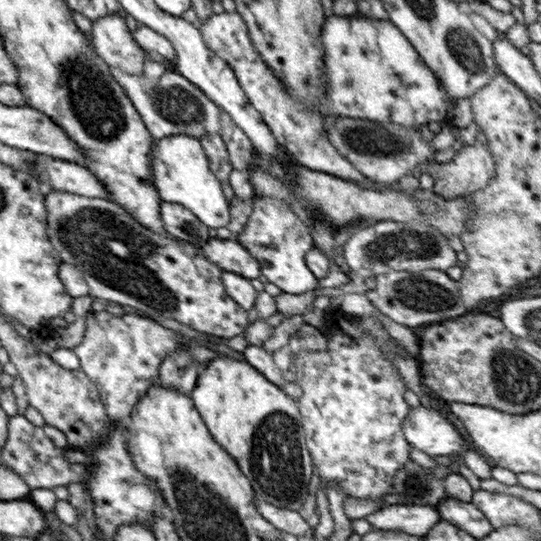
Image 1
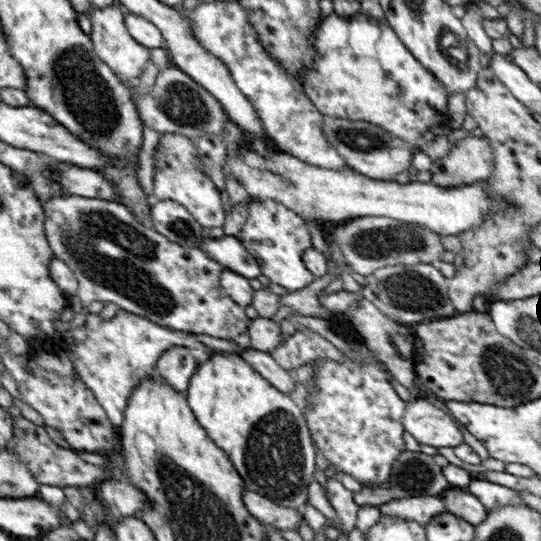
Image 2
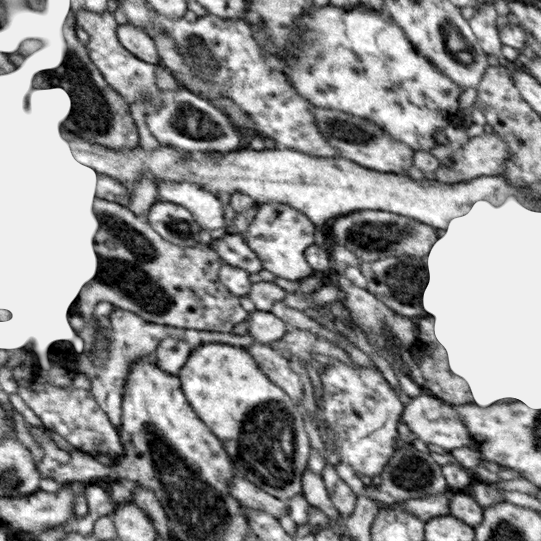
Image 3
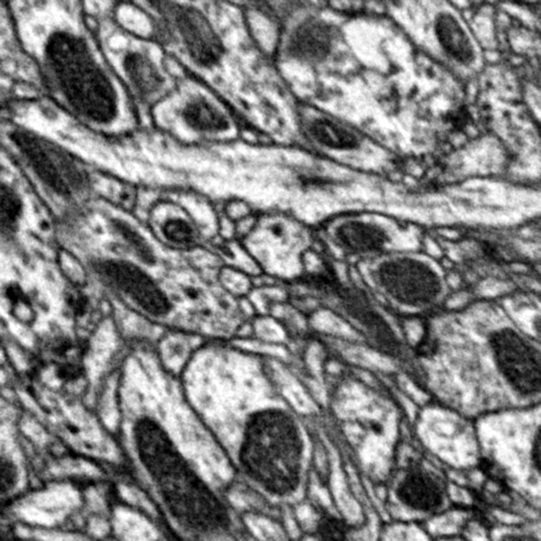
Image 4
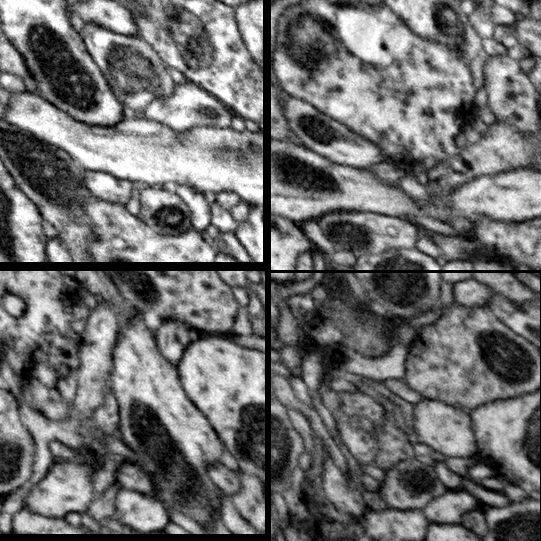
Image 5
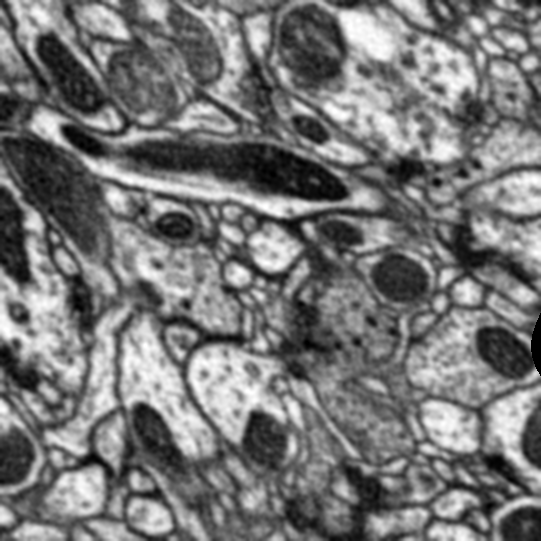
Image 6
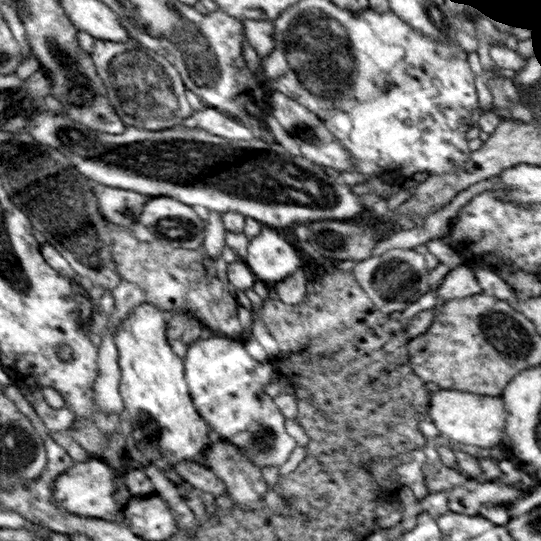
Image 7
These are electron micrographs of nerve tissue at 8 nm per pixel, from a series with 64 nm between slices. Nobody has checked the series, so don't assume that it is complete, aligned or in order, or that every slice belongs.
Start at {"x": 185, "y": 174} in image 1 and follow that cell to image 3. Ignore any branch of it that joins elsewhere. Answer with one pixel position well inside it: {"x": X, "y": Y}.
{"x": 206, "y": 207}

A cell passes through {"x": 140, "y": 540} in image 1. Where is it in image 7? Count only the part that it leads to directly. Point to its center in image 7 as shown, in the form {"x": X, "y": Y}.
{"x": 149, "y": 517}

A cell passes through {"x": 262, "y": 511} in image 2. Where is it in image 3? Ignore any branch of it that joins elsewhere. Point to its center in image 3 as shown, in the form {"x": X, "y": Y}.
{"x": 248, "y": 495}

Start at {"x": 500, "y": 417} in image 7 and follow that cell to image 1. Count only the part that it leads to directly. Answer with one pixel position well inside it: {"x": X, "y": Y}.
{"x": 424, "y": 429}

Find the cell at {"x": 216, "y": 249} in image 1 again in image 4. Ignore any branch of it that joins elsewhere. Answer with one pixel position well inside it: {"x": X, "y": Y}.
{"x": 231, "y": 252}

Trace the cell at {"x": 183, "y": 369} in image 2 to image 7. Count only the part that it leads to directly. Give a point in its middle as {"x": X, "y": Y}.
{"x": 183, "y": 330}

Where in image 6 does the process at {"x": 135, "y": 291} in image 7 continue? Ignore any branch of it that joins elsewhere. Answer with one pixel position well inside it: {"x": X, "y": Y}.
{"x": 101, "y": 398}

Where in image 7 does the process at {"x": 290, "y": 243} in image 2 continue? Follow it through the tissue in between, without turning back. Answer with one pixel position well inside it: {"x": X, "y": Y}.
{"x": 272, "y": 257}

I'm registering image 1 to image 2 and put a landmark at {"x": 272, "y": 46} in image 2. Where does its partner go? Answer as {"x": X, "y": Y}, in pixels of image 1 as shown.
{"x": 270, "y": 49}

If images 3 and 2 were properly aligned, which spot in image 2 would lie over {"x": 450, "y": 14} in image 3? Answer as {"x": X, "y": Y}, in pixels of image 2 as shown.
{"x": 443, "y": 11}

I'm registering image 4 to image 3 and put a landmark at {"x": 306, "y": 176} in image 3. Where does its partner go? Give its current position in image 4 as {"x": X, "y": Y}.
{"x": 305, "y": 178}

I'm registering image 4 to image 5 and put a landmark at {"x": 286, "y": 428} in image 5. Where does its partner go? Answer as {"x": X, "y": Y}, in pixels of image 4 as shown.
{"x": 291, "y": 428}

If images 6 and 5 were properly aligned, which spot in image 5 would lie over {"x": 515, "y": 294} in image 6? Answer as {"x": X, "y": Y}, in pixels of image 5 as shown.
{"x": 513, "y": 296}

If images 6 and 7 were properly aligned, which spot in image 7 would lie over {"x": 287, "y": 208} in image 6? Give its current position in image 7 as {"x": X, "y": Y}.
{"x": 287, "y": 216}

